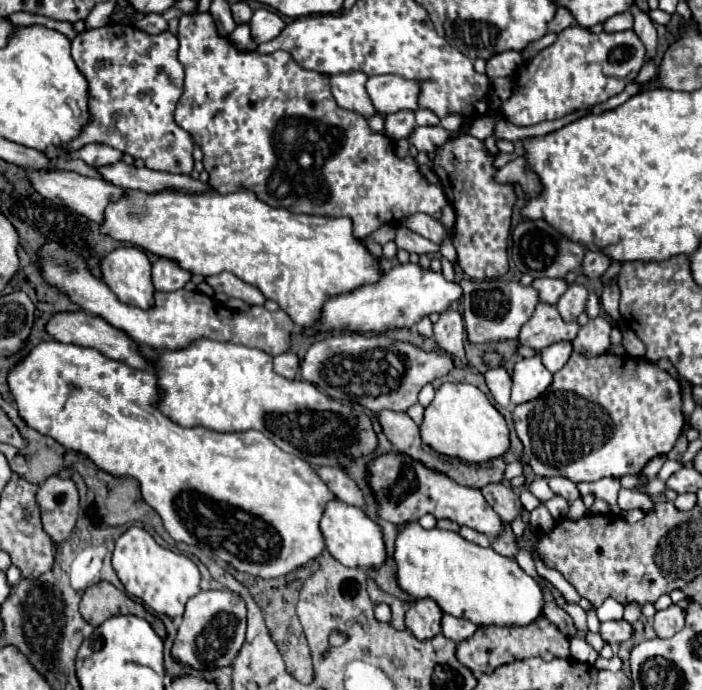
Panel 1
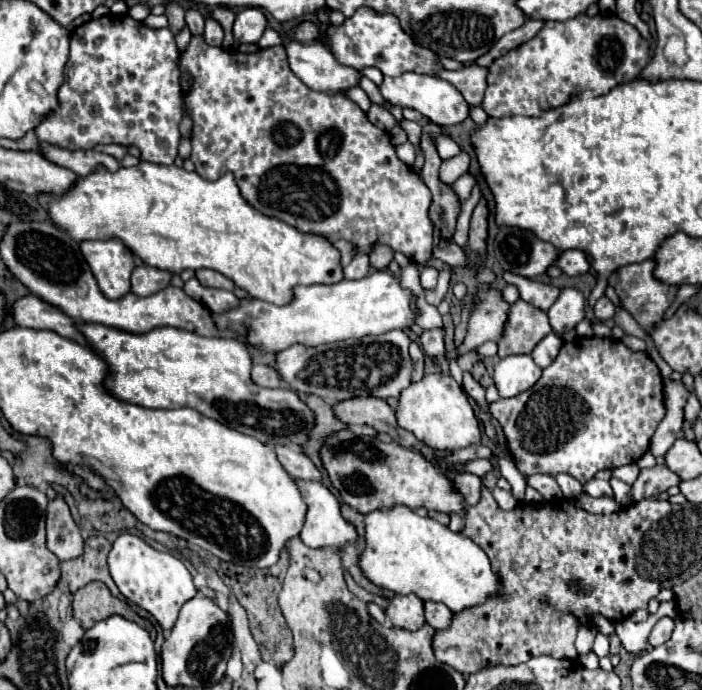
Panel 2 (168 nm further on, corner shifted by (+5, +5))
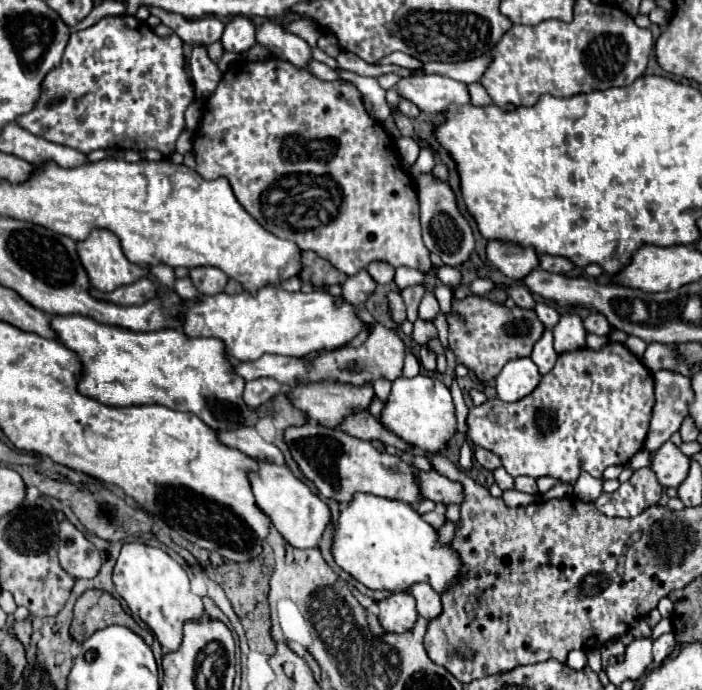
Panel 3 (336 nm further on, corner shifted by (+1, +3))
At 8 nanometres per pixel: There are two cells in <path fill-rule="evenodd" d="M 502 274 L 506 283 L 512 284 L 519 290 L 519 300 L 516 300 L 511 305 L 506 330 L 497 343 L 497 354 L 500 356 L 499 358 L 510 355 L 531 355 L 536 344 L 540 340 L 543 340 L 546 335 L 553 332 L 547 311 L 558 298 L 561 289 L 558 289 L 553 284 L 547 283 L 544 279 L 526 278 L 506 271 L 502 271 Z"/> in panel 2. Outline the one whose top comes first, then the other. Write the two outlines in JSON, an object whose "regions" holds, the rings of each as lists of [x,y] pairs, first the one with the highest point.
{"regions":[[[[502,271],[506,283],[512,284],[519,290],[519,299],[530,303],[540,310],[548,311],[552,307],[561,289],[544,279],[531,279],[511,272]]],[[[521,299],[512,303],[506,330],[497,343],[499,358],[528,354],[536,344],[553,332],[547,311]]]]}

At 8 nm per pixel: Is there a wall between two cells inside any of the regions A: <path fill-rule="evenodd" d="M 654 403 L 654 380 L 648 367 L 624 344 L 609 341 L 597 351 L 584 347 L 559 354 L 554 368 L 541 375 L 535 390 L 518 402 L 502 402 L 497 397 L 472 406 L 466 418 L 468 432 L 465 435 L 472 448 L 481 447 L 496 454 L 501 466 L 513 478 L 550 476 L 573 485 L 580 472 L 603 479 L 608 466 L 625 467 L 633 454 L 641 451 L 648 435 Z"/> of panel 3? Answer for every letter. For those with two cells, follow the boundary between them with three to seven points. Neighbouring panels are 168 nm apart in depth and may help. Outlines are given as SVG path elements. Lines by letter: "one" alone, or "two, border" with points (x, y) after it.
A: one

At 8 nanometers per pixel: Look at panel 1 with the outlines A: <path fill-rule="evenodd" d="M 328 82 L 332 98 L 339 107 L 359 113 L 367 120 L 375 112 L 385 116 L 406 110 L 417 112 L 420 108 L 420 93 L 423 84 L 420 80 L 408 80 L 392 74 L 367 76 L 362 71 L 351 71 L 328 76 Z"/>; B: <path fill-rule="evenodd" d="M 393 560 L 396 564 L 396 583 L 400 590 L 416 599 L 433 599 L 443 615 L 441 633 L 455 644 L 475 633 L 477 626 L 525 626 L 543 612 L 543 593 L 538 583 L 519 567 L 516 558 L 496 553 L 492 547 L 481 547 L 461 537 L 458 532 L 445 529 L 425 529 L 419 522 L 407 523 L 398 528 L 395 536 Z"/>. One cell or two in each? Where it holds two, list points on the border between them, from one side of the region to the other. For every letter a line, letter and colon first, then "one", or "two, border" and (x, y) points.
A: two, border (368, 76), (365, 89), (370, 98), (370, 103), (376, 111)
B: two, border (443, 614), (446, 612), (454, 616), (466, 618), (477, 625)

